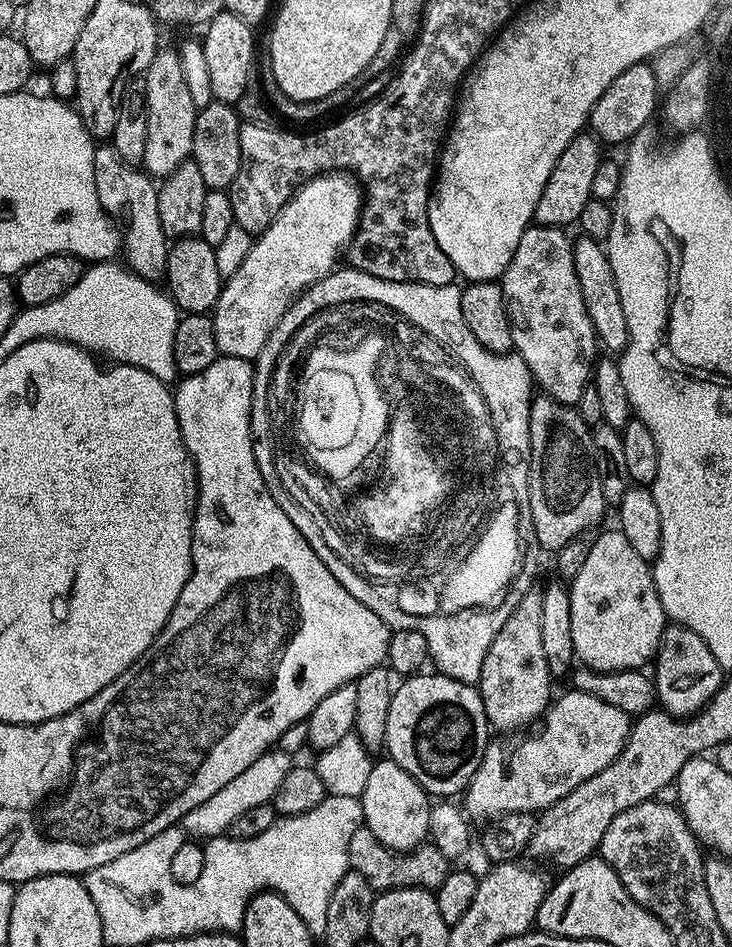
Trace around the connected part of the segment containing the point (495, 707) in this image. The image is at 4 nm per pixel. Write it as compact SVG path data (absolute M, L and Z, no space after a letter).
M533 588L514 606L502 630L498 630L498 638L494 638L490 650L486 650L478 691L486 718L495 731L497 728L500 732L516 732L531 720L539 721L553 699L546 654L542 651L541 618L541 591Z

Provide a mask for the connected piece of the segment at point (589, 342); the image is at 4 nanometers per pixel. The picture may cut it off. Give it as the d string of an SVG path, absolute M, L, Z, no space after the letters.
M529 226L506 266L502 287L515 355L526 362L543 395L558 404L576 406L592 379L598 341L582 302L578 274L574 274L573 241L564 235L562 228Z

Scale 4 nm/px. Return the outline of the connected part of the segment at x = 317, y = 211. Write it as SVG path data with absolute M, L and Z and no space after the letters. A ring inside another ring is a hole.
M348 174L315 176L292 196L287 206L281 208L274 218L272 225L253 239L252 249L246 254L242 266L238 267L233 276L223 281L220 297L210 316L220 356L255 361L262 346L266 346L274 326L278 326L282 314L286 314L286 310L290 310L290 306L308 288L336 271L342 254L347 253L348 245L352 243L360 226L361 207L362 189Z

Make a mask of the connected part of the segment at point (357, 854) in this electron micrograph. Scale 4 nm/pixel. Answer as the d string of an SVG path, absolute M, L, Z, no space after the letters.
M367 826L354 830L350 838L348 866L351 871L360 874L376 894L389 892L392 888L435 890L438 886L442 886L442 882L446 882L450 871L450 861L431 842L425 842L410 852L393 852L392 849L379 844Z

